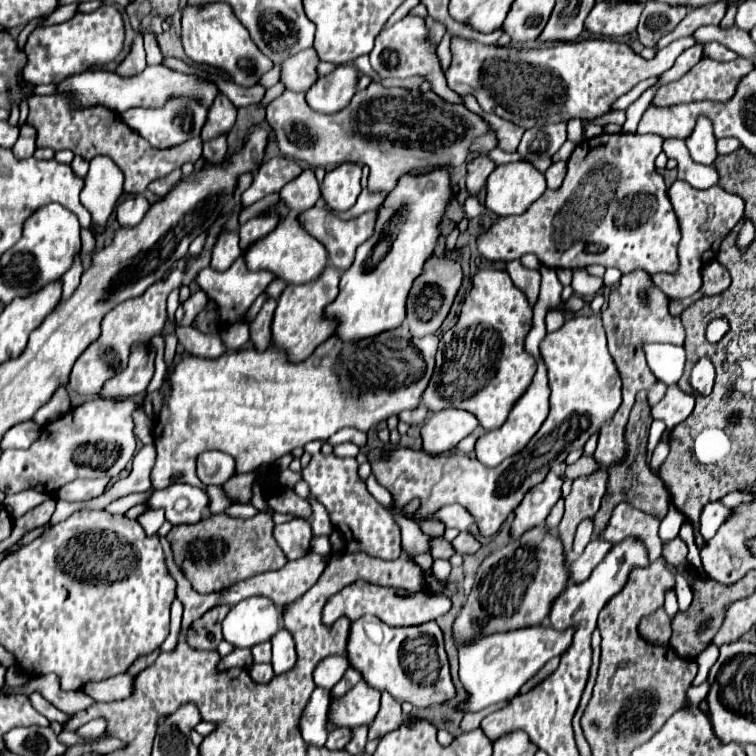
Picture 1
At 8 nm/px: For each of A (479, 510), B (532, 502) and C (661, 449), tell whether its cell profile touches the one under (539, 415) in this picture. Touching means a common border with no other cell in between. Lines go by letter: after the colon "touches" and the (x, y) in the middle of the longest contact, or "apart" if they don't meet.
A: touches (534, 434)
B: apart
C: apart

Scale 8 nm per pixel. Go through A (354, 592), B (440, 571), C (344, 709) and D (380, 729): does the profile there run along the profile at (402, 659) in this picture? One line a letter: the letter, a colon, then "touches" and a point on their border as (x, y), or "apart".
A: touches (379, 620)
B: apart
C: touches (371, 685)
D: touches (391, 695)

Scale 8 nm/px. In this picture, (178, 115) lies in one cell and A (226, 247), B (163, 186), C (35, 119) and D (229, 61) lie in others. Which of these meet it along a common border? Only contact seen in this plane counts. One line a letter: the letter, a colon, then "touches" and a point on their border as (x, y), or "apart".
A: apart
B: apart
C: touches (147, 140)
D: apart

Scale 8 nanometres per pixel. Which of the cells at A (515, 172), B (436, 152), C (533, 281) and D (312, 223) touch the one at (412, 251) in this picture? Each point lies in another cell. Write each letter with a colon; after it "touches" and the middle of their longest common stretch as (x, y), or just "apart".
A: apart
B: touches (417, 173)
C: apart
D: touches (362, 242)

